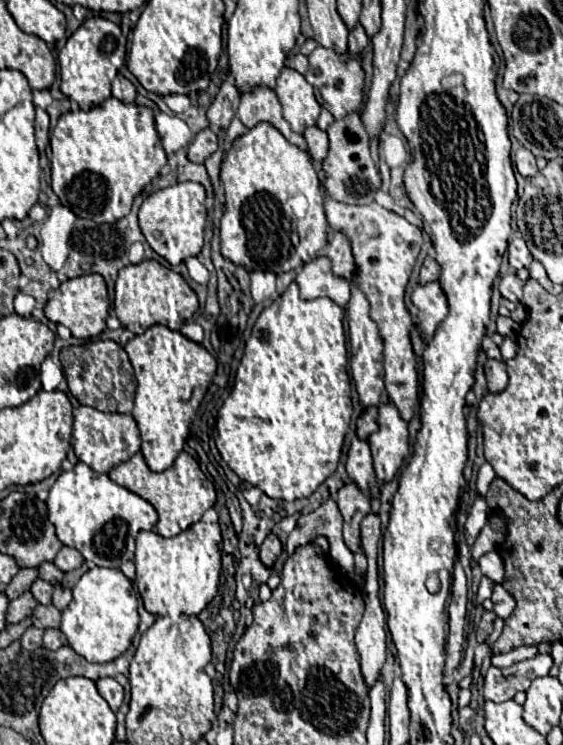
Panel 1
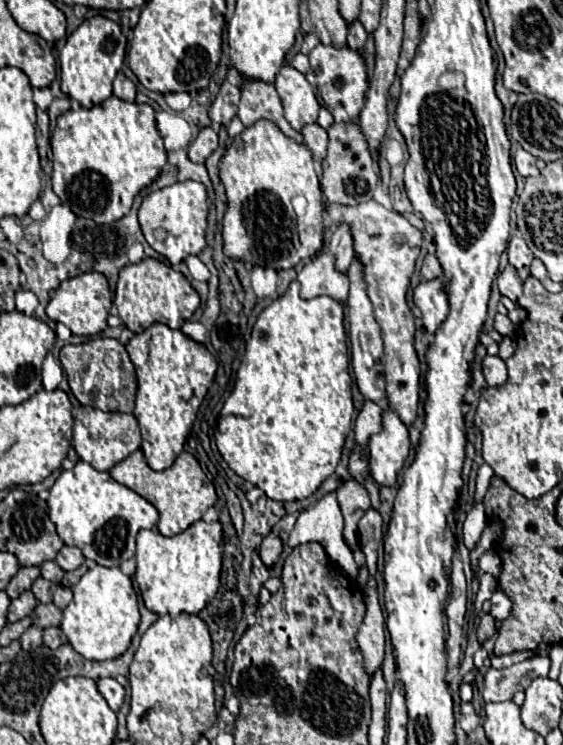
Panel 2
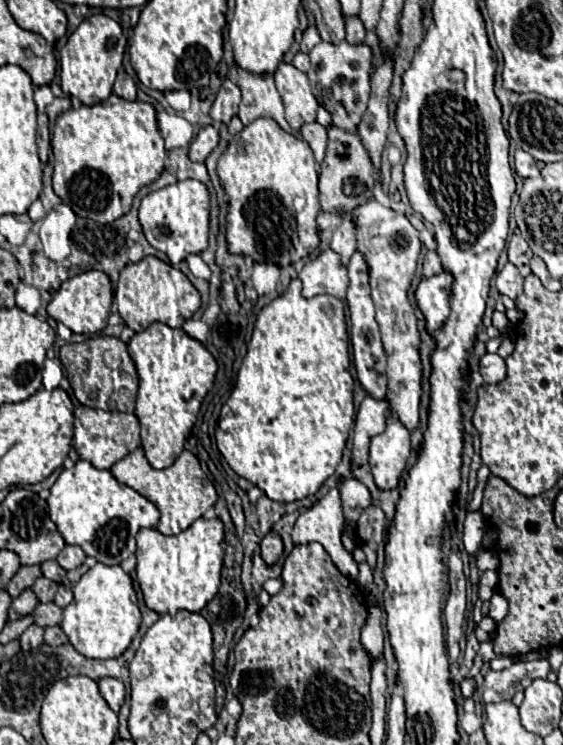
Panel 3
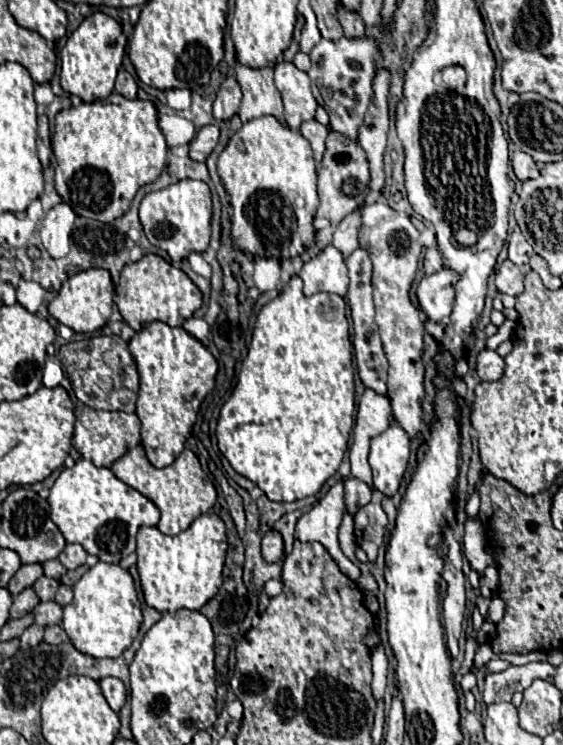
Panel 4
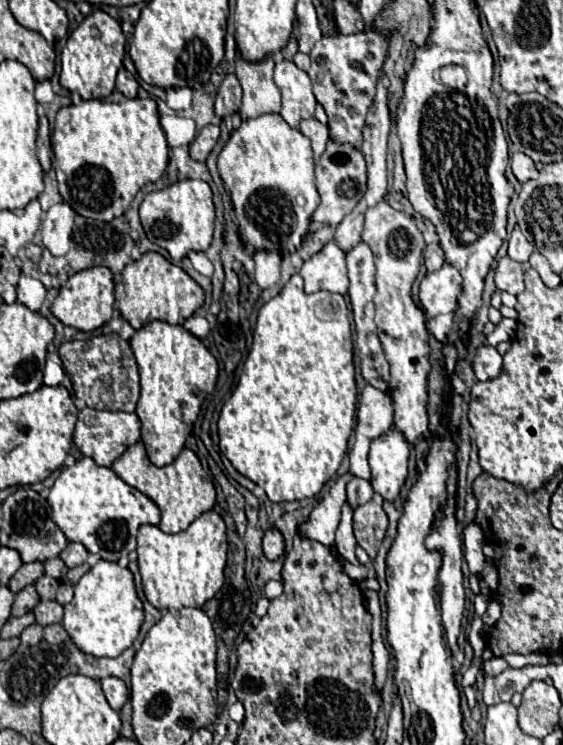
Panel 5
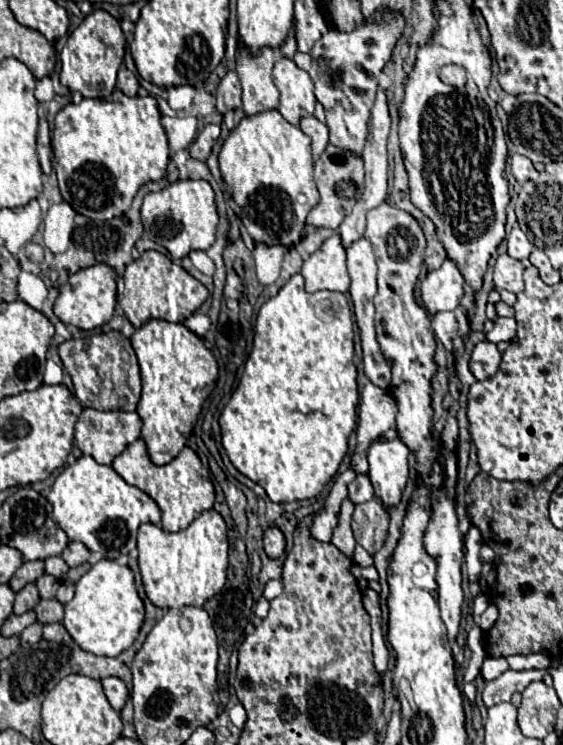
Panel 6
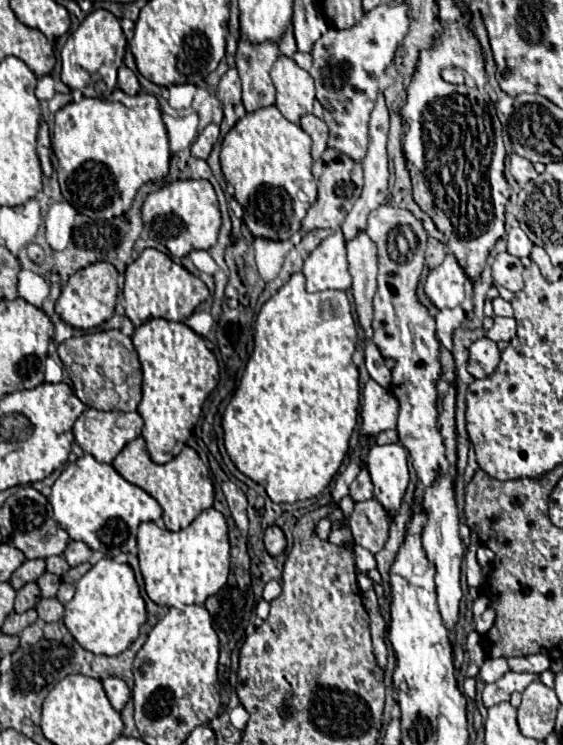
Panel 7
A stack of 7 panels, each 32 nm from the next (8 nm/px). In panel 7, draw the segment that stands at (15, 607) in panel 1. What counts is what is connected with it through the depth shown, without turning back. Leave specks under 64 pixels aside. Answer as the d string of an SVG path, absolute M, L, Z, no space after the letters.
M32 582L32 584L26 584L22 590L18 590L16 594L16 604L14 604L14 612L22 614L30 608L34 608L40 600L40 590L38 590L38 584Z

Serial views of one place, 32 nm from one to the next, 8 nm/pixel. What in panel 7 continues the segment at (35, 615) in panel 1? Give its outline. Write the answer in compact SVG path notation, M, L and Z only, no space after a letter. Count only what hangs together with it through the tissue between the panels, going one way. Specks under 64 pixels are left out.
M42 598L36 604L36 612L42 622L60 622L64 616L64 606L56 598Z

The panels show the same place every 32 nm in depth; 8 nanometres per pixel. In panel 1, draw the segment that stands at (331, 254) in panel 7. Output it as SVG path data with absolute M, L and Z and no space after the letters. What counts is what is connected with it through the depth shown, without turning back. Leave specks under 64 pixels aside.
M318 256L312 262L304 264L302 270L298 270L296 284L300 288L300 298L302 300L314 300L328 296L340 308L346 310L348 306L348 296L350 296L350 284L346 280L334 278L330 270L330 260L326 256Z

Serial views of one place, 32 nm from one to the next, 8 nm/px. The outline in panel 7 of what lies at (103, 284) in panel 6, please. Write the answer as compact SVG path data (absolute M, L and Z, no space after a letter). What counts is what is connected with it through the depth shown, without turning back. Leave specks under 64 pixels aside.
M96 262L82 270L78 270L74 276L70 276L68 284L62 286L60 298L56 300L56 314L70 326L90 330L96 326L102 326L108 322L114 314L114 306L118 300L118 272L108 262Z

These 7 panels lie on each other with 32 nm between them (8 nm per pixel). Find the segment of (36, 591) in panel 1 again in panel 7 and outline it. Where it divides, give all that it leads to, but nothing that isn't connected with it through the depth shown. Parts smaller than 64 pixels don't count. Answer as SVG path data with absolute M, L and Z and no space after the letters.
M42 574L40 580L36 582L40 592L42 592L42 598L54 598L56 592L58 592L58 586L60 586L60 576L54 576L54 574Z

